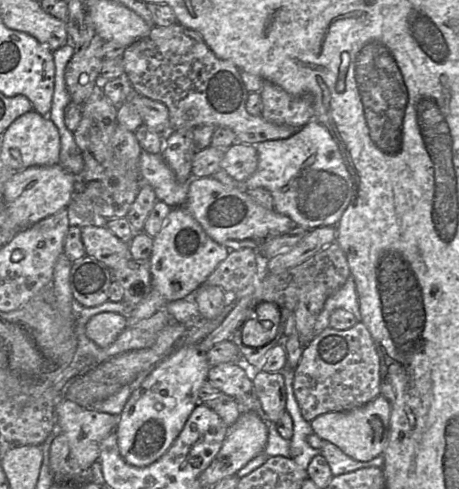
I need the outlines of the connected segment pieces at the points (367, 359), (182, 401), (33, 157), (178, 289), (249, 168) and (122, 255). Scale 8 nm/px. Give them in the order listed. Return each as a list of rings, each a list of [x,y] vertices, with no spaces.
[[[358,321],[346,330],[327,327],[305,345],[295,369],[293,390],[301,414],[309,422],[328,412],[359,408],[380,395],[380,359],[365,324]]]
[[[187,345],[158,363],[140,386],[132,392],[119,415],[115,429],[119,452],[128,464],[136,467],[148,466],[168,450],[193,409],[200,403],[199,389],[205,381],[208,381],[210,367],[206,352],[199,351],[195,345]]]
[[[33,109],[15,119],[2,134],[1,158],[14,172],[33,166],[59,164],[60,151],[60,135],[57,127],[49,117],[44,117]]]
[[[172,208],[160,232],[154,237],[148,268],[151,290],[127,319],[127,326],[150,318],[172,301],[185,299],[204,284],[208,276],[226,259],[230,250],[210,238],[202,226],[184,208]]]
[[[236,141],[226,149],[221,169],[237,182],[244,182],[257,169],[258,153],[254,145]]]
[[[88,225],[81,228],[81,239],[85,247],[86,255],[97,259],[107,268],[114,268],[121,260],[130,260],[131,255],[128,243],[118,239],[105,226]]]

